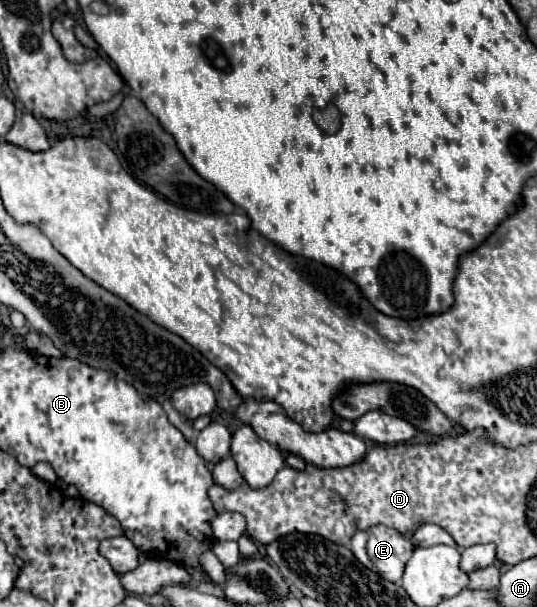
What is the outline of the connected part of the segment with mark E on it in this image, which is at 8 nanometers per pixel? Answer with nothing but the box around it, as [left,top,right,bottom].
[350,525,414,583]

